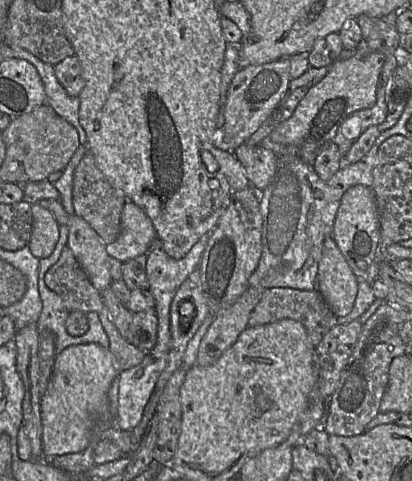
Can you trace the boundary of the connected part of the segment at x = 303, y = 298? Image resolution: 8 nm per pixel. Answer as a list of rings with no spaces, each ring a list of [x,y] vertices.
[[[277,287],[265,290],[264,295],[250,314],[248,326],[266,325],[283,319],[292,319],[300,322],[314,347],[317,347],[324,335],[337,325],[337,316],[331,311],[318,290],[307,291],[289,287]]]

